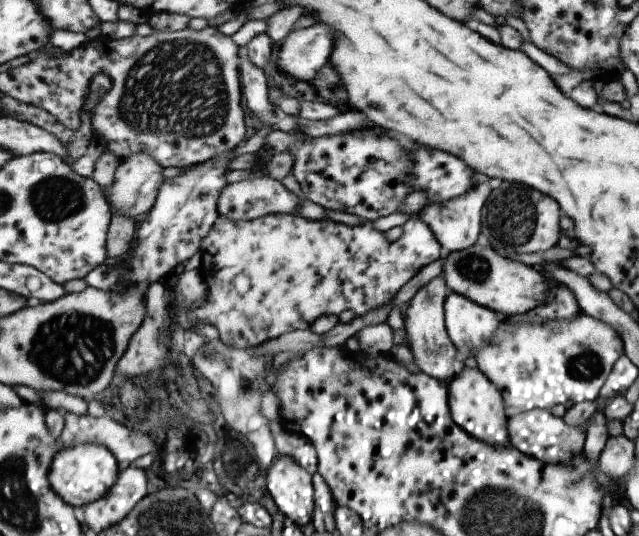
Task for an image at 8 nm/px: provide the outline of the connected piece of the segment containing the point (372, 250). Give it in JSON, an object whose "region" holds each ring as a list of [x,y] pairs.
{"region":[[[269,214],[256,220],[238,221],[228,220],[223,216],[215,222],[210,234],[203,240],[200,253],[202,257],[201,269],[204,280],[209,286],[208,298],[205,305],[195,309],[193,317],[211,323],[219,331],[219,341],[228,348],[243,348],[253,350],[266,341],[278,338],[283,334],[297,330],[311,330],[314,323],[323,316],[341,315],[343,311],[353,311],[355,315],[364,316],[370,311],[388,306],[396,295],[422,270],[439,257],[439,240],[435,237],[434,230],[427,222],[417,217],[412,217],[404,227],[404,234],[395,241],[385,237],[385,233],[374,226],[373,222],[365,220],[358,226],[349,226],[332,221],[330,218],[324,220],[310,220],[297,214]]]}

